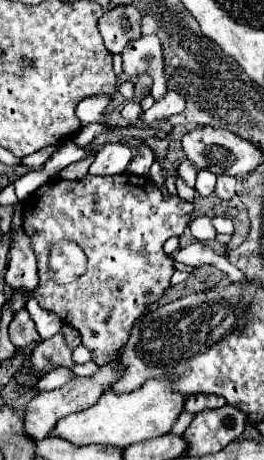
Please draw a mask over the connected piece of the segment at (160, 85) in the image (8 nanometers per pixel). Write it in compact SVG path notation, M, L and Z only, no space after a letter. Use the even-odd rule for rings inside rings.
M141 35L123 49L123 73L137 77L139 73L149 73L153 77L151 95L155 101L163 99L167 93L167 79L163 77L163 53L157 35Z

